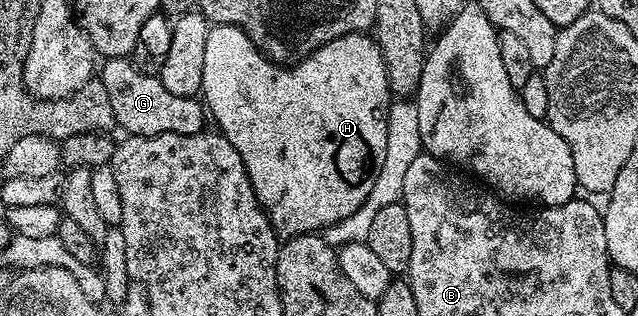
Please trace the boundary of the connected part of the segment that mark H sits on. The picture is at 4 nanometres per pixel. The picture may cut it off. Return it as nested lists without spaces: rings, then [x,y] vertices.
[[[211,25],[208,31],[208,44],[204,46],[204,83],[202,84],[202,92],[200,94],[201,100],[204,102],[205,108],[208,110],[209,116],[212,121],[215,121],[217,132],[221,133],[223,137],[228,139],[228,143],[232,143],[232,147],[236,147],[236,151],[240,155],[240,159],[244,163],[244,167],[248,171],[248,179],[252,183],[252,191],[256,195],[256,199],[262,208],[266,211],[266,216],[270,219],[270,226],[274,228],[275,233],[279,238],[289,239],[297,237],[300,233],[312,233],[327,229],[332,223],[336,223],[340,219],[348,219],[348,215],[352,215],[352,211],[356,211],[356,207],[360,207],[360,203],[364,203],[364,199],[368,199],[368,191],[372,191],[372,183],[376,183],[376,175],[380,175],[380,167],[384,167],[384,151],[388,151],[388,111],[390,110],[390,102],[392,94],[390,92],[390,84],[386,78],[386,68],[384,67],[384,59],[382,52],[378,46],[378,42],[374,40],[373,36],[366,33],[349,33],[343,37],[332,39],[328,43],[324,43],[317,51],[311,53],[310,56],[302,58],[301,61],[289,66],[279,67],[263,55],[258,48],[251,43],[248,35],[240,27],[235,25]]]

